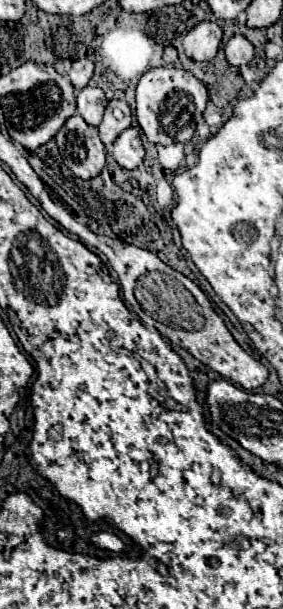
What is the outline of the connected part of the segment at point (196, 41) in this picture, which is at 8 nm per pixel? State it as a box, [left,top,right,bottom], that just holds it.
[182,21,222,61]

